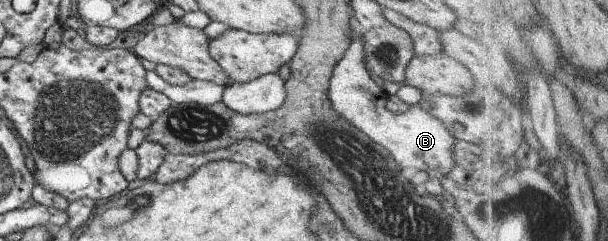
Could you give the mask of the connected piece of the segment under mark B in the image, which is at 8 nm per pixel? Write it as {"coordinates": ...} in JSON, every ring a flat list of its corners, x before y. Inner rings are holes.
{"coordinates":[[355,35,350,48,335,64,329,81,329,99,333,109,369,136,376,144,386,148,401,168,440,170,443,176,453,174,456,166,455,149,460,146,450,129,434,115,412,105,406,113,398,115,386,110,387,93,372,94,370,76,362,63,365,58,362,37]]}

